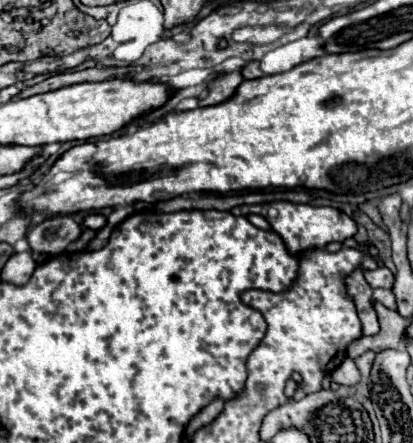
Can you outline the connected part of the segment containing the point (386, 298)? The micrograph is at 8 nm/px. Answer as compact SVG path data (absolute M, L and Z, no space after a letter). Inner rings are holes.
M374 288L372 298L378 300L378 302L382 302L386 308L392 308L392 310L396 308L396 300L394 300L394 294L392 294L392 290L390 289Z

